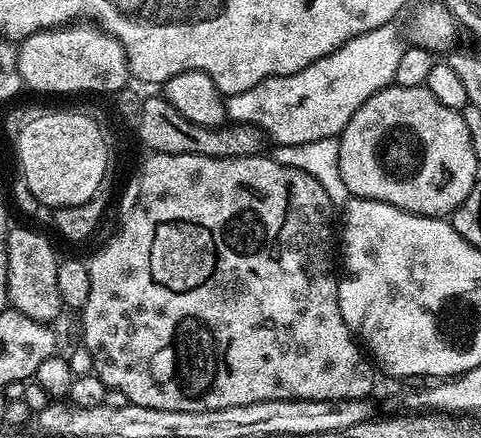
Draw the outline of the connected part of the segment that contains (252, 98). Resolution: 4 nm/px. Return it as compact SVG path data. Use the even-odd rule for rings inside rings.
M393 24L380 26L363 36L355 36L335 52L315 60L299 72L264 78L255 84L255 88L247 88L247 92L228 95L225 101L226 117L233 122L250 122L253 126L260 127L272 141L274 138L277 146L311 144L311 140L337 138L363 103L393 82L395 67L399 64L403 49L403 40L401 42L397 36L395 27Z

